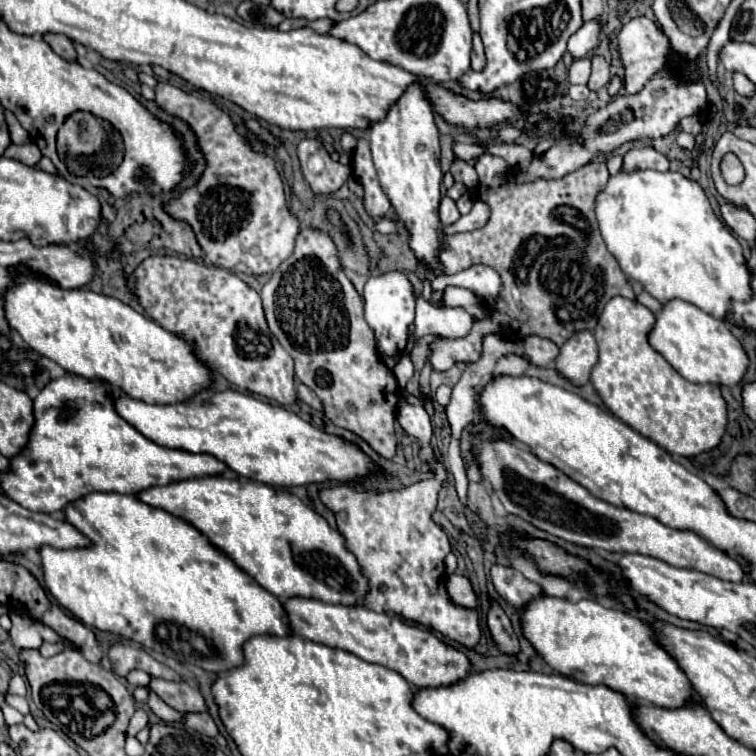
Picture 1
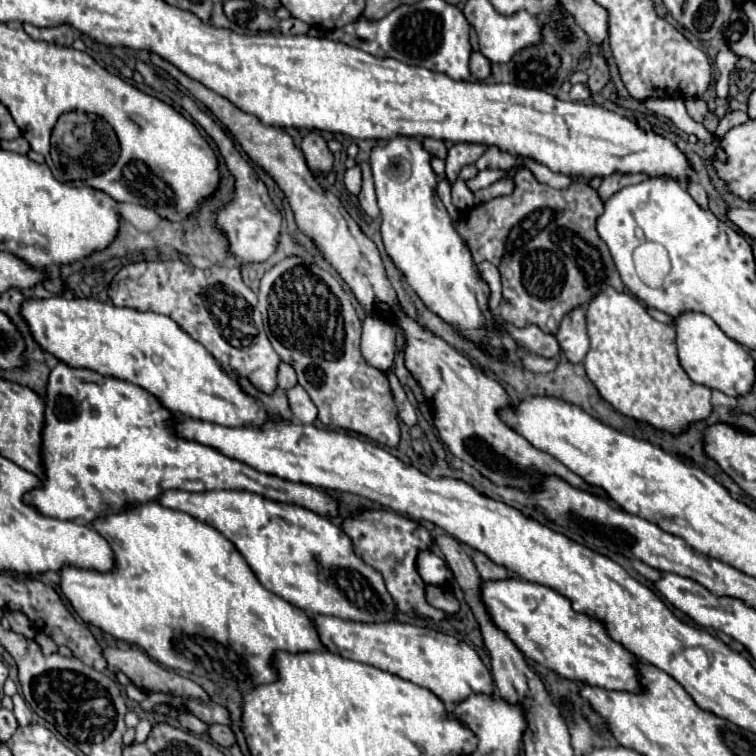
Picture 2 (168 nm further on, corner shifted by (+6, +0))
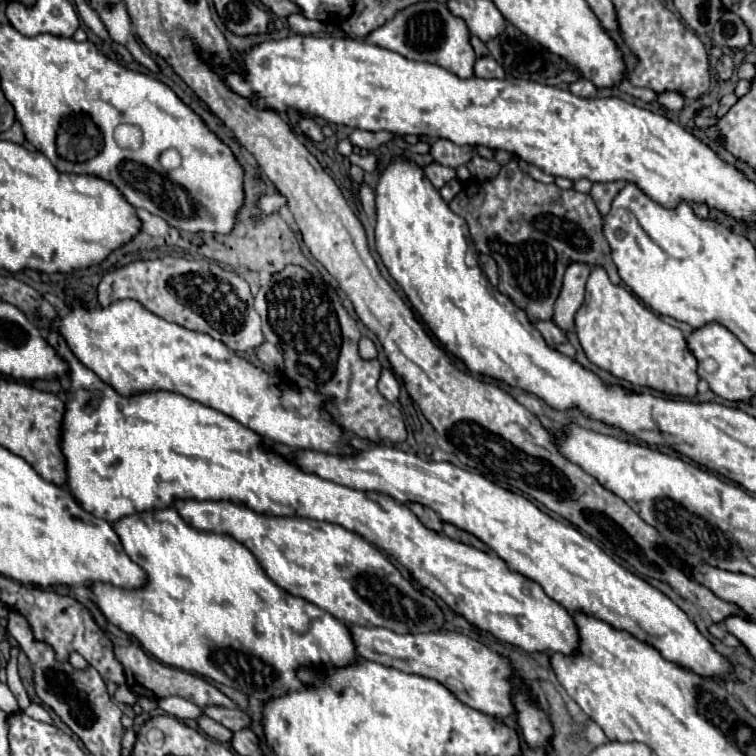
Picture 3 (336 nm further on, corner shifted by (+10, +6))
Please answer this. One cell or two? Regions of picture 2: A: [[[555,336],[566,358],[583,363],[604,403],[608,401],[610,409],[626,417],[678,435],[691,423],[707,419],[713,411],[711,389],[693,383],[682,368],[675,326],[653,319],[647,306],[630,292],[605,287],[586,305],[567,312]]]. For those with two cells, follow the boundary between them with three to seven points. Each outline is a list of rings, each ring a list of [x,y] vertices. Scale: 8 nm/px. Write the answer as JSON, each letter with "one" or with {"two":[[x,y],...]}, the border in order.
{"A":{"two":[[586,305],[584,316],[589,346],[581,361]]}}

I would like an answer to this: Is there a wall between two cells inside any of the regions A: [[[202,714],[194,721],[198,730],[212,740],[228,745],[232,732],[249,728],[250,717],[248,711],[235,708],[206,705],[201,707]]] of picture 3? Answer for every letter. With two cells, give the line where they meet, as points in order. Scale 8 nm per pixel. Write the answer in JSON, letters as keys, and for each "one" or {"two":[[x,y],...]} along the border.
{"A":{"two":[[202,714],[210,716],[232,731]]}}

